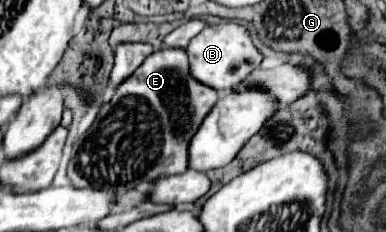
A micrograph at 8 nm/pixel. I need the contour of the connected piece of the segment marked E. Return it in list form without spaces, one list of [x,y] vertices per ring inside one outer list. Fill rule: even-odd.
[[[180,47],[152,53],[134,77],[118,85],[112,101],[104,103],[92,127],[74,143],[76,155],[66,169],[78,187],[112,189],[116,193],[134,189],[138,183],[178,175],[188,169],[188,145],[202,119],[218,101],[218,91],[198,83],[188,71],[188,55]]]

